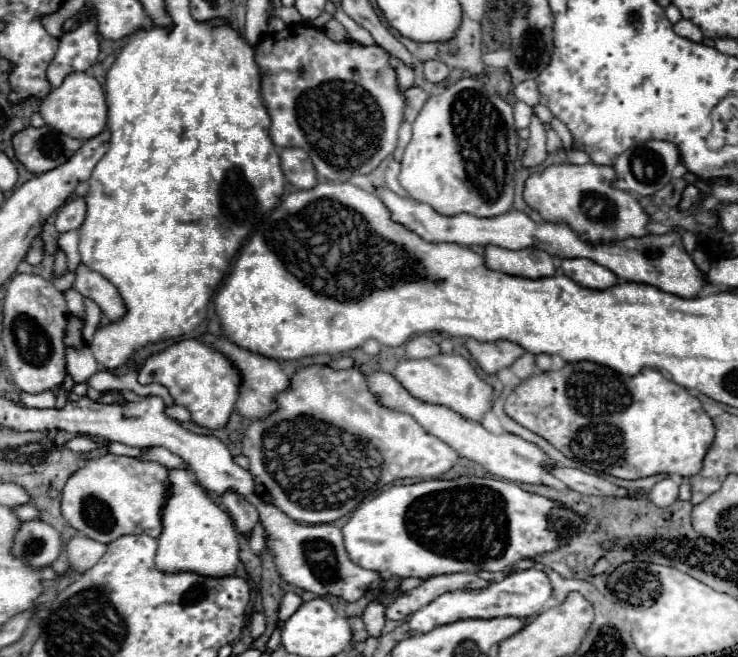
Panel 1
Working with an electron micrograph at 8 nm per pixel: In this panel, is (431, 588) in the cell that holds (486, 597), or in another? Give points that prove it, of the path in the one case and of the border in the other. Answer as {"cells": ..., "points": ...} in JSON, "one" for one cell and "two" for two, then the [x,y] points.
{"cells":"two","points":[[406,621],[413,612],[420,610],[423,606],[427,606],[427,604],[433,602],[441,594],[462,589],[476,590],[486,588],[491,582]]}

